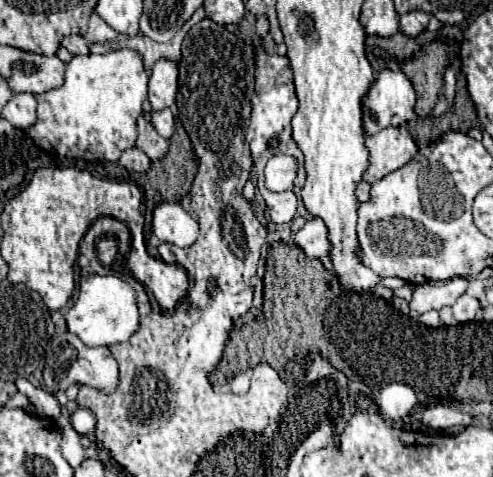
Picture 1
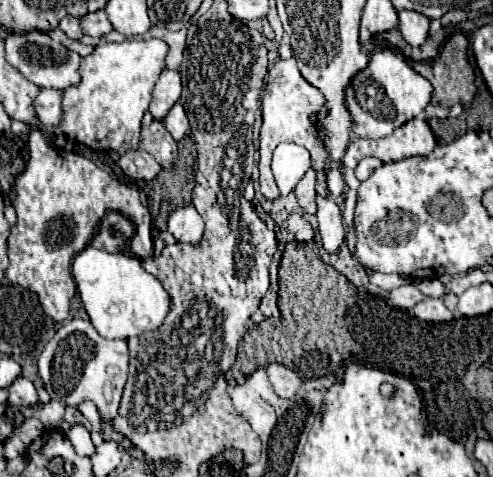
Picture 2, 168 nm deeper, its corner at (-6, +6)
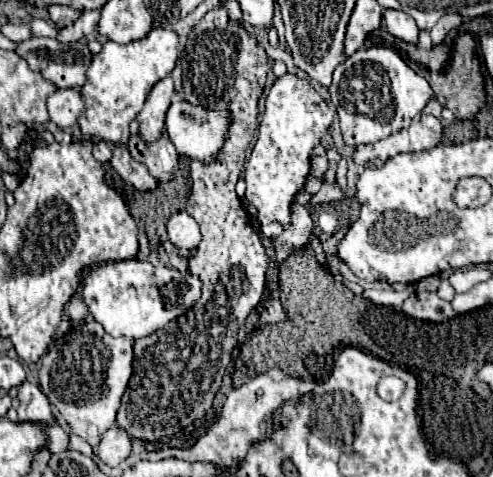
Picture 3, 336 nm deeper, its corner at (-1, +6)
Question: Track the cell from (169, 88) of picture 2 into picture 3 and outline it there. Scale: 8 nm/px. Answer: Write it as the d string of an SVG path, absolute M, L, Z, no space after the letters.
M170 76L162 78L150 90L144 108L136 116L136 120L140 124L140 134L142 134L142 138L146 142L152 142L152 140L156 140L162 134L162 130L164 130L164 116L166 116L166 112L170 108L172 94L174 94L174 84L172 84Z

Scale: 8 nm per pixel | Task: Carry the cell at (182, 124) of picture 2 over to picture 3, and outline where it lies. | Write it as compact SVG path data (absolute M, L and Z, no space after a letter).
M176 96L166 114L166 132L182 156L212 162L216 152L222 148L228 130L228 112L208 112L202 106L190 106L186 100Z

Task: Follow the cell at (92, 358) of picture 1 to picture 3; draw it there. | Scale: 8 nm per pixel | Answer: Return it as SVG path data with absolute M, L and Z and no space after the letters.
M90 316L60 336L40 360L40 388L66 420L70 430L90 446L98 446L100 436L116 424L120 398L132 374L132 340L112 338Z

